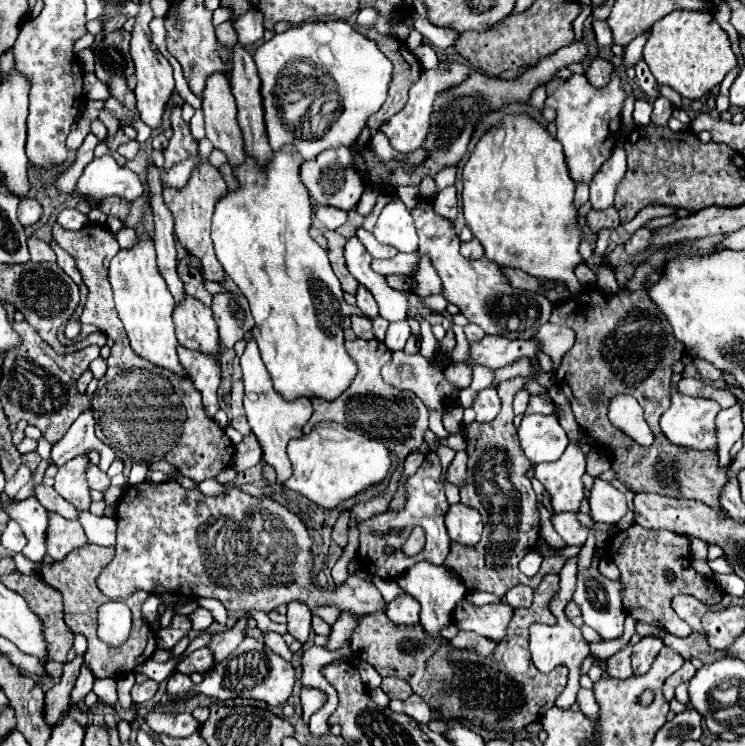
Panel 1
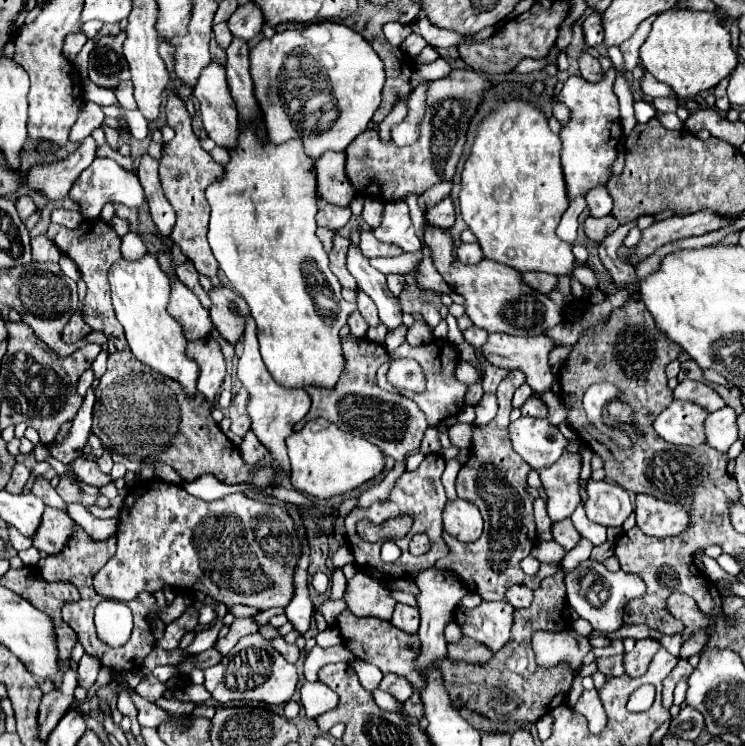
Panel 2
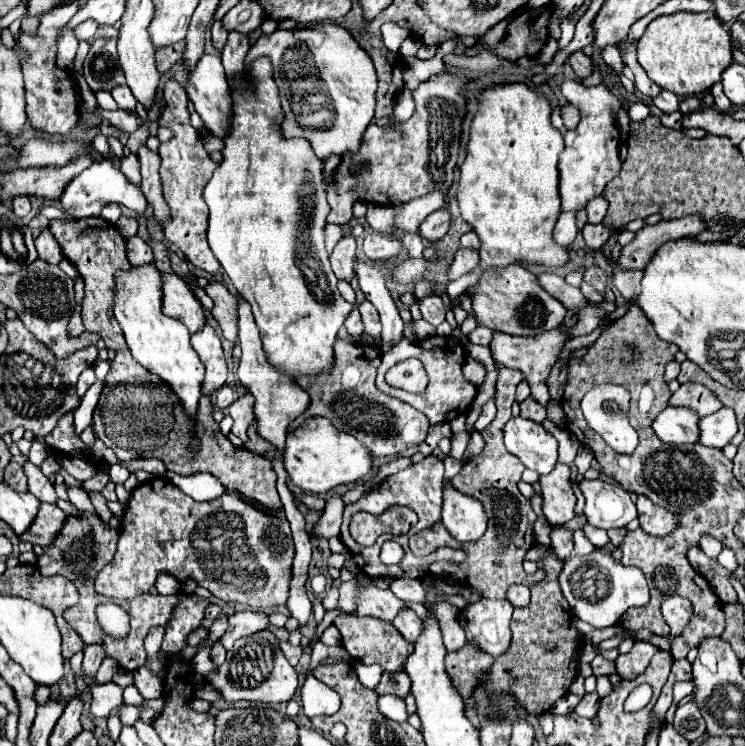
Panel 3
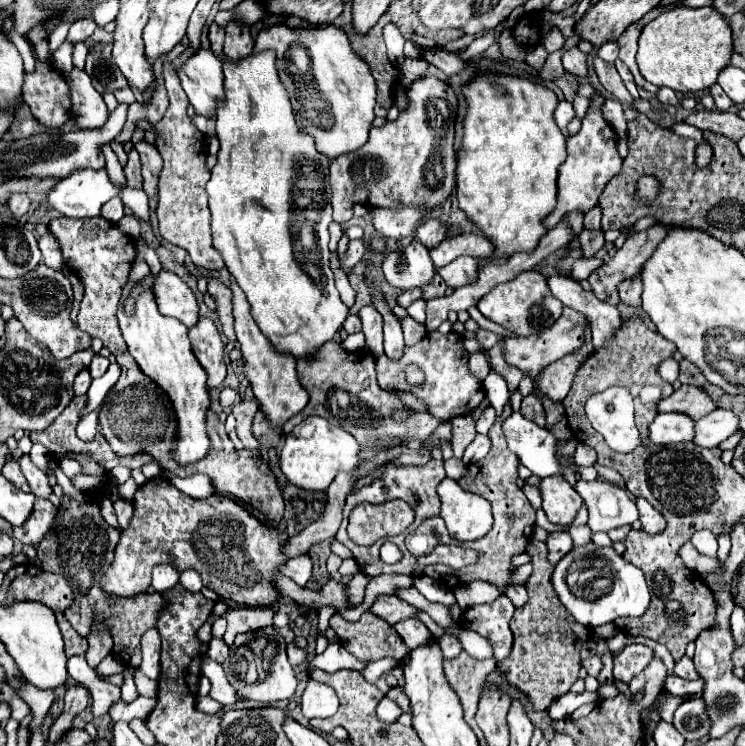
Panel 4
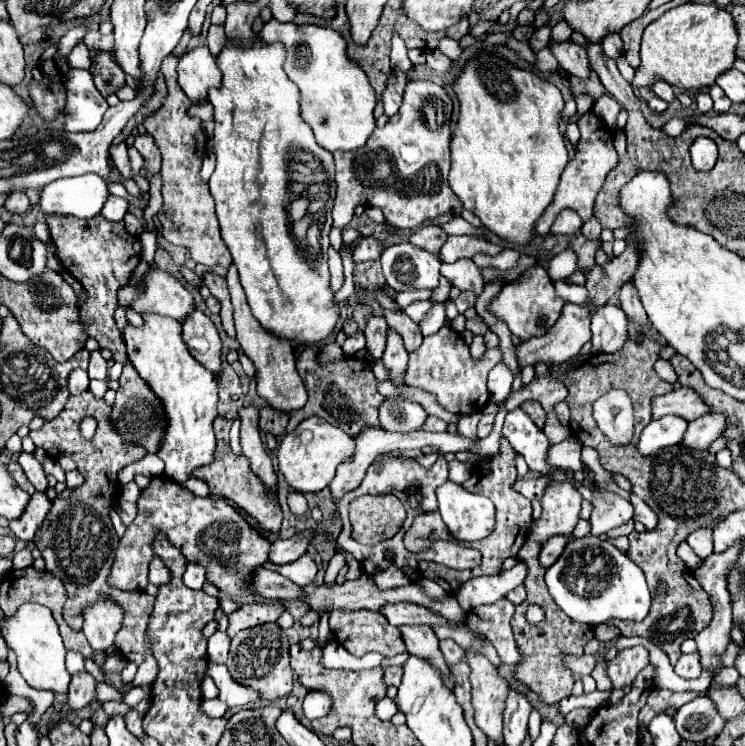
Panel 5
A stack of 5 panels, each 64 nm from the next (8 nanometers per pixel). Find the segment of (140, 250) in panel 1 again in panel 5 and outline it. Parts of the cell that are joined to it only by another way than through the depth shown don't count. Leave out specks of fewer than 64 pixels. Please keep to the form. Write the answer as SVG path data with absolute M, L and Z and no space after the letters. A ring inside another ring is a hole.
M144 312L142 318L144 324L140 328L132 324L124 326L124 342L128 346L132 366L162 400L168 416L168 428L158 452L166 464L166 476L176 482L184 482L190 478L194 468L214 460L216 438L212 422L218 416L218 380L188 352L188 346L182 340L182 324L178 320L154 312Z

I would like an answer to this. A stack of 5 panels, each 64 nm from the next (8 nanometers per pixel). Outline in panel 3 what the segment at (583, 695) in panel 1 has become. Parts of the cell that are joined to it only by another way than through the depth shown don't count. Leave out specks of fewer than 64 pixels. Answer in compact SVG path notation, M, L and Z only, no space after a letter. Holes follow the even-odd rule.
M592 692L592 694L584 694L584 698L580 700L580 704L574 708L574 712L580 712L582 716L588 716L592 718L594 712L598 712L598 706L600 706L600 696L598 692Z

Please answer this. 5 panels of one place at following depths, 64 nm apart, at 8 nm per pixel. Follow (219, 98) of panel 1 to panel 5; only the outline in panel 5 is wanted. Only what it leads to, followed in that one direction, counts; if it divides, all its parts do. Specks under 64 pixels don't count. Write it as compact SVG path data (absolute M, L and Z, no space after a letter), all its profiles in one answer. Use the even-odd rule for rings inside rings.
M198 46L190 50L178 62L178 82L180 88L194 104L202 104L208 100L210 88L220 88L222 72L216 66L216 58L210 54L206 46Z

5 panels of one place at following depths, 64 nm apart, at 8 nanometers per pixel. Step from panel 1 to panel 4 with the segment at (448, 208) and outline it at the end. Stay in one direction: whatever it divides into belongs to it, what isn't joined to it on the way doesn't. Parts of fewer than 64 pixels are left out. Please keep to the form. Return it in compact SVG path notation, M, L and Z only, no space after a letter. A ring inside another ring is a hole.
M426 220L418 226L414 238L426 244L426 248L436 248L446 238L446 226L440 220Z

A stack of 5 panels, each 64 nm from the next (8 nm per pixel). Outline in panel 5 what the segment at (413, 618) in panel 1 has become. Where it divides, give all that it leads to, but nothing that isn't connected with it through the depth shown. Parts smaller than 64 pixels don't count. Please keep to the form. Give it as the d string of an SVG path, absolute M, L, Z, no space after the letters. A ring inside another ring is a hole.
M398 626L400 634L402 634L402 640L408 648L410 654L416 654L416 656L424 656L426 660L432 660L432 664L436 664L436 668L440 668L442 672L442 680L448 682L448 686L452 688L454 682L452 682L452 676L448 672L448 666L446 666L446 660L438 648L438 638L436 634L432 632L430 626Z

